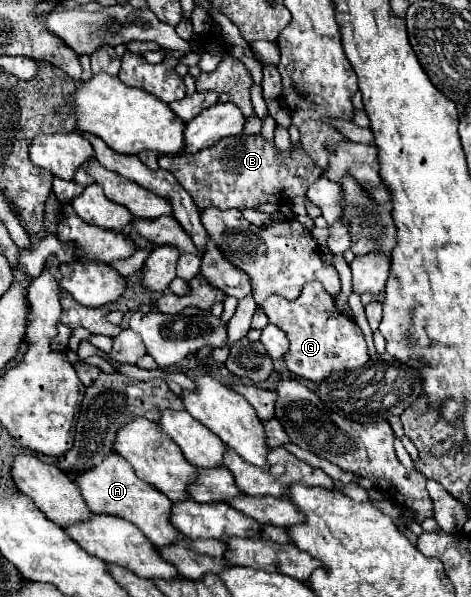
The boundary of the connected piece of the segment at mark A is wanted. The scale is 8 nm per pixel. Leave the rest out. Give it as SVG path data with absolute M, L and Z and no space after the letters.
M110 454L98 468L80 474L76 478L76 484L80 486L80 492L94 514L110 514L132 522L150 538L152 544L160 548L166 544L174 544L174 540L178 540L180 532L170 524L172 502L154 486L142 482L136 476L134 468L122 456Z

